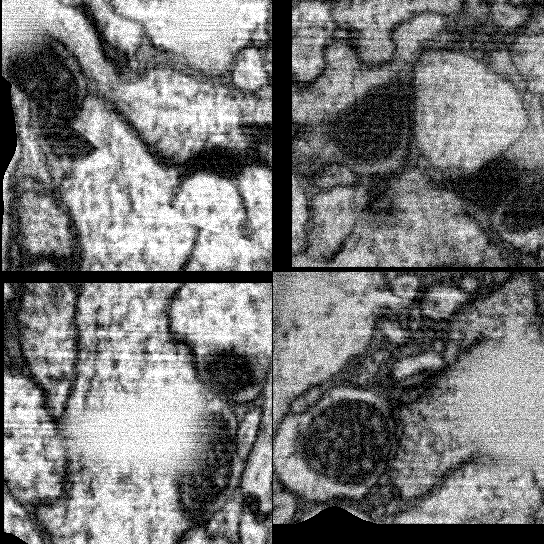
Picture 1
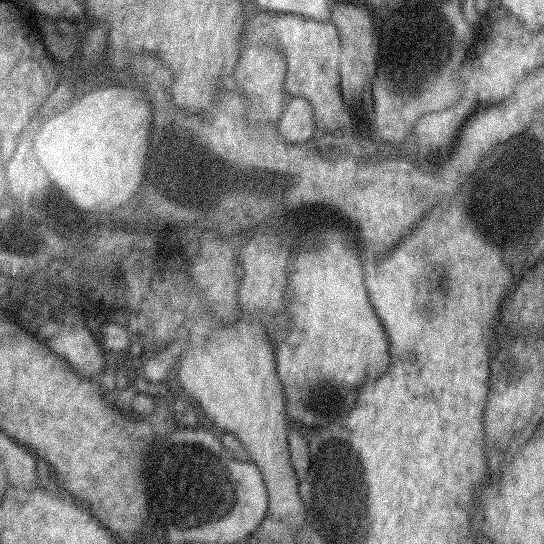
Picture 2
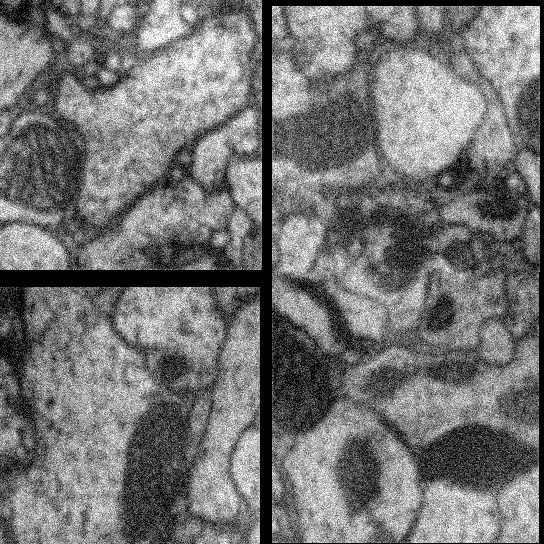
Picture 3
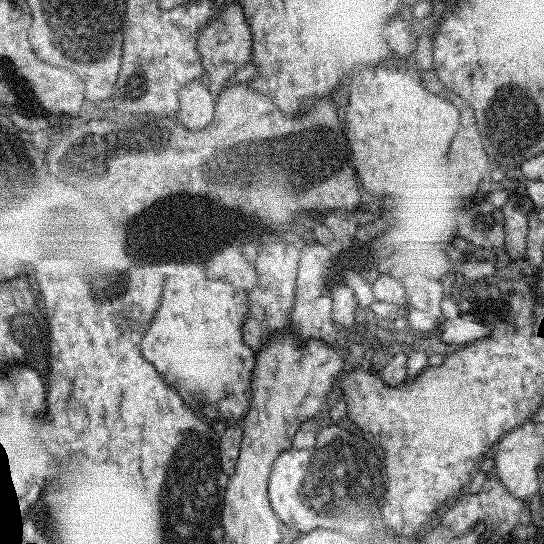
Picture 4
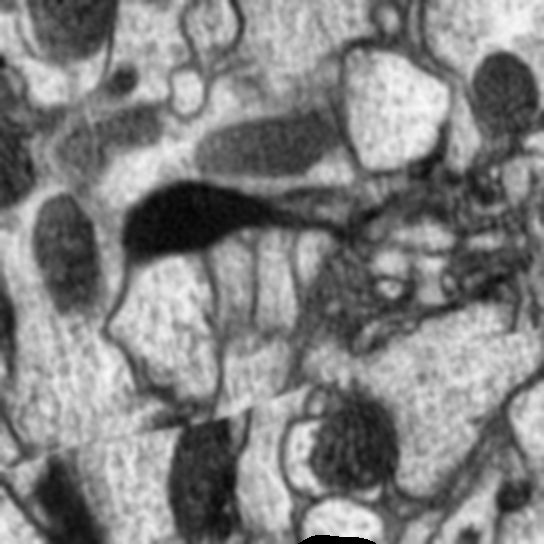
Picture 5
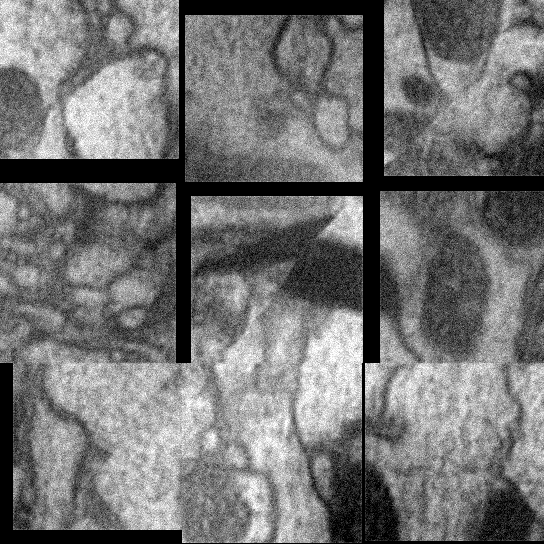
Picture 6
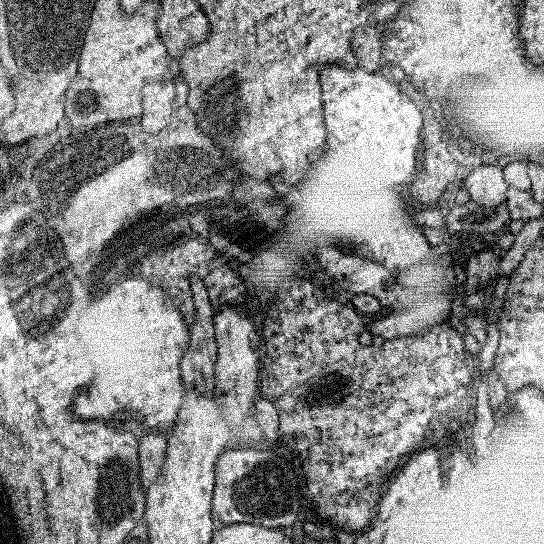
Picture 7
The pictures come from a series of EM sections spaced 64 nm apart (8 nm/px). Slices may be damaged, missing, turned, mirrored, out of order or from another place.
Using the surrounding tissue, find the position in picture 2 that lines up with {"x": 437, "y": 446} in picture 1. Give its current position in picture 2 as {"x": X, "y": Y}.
{"x": 102, "y": 479}

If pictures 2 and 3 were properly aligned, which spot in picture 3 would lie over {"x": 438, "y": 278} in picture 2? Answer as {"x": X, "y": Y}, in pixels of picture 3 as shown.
{"x": 356, "y": 462}

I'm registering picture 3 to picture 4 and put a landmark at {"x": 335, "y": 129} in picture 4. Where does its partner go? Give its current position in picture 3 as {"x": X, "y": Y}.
{"x": 364, "y": 109}

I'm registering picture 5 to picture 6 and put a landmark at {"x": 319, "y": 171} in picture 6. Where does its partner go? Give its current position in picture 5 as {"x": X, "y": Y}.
{"x": 203, "y": 142}

